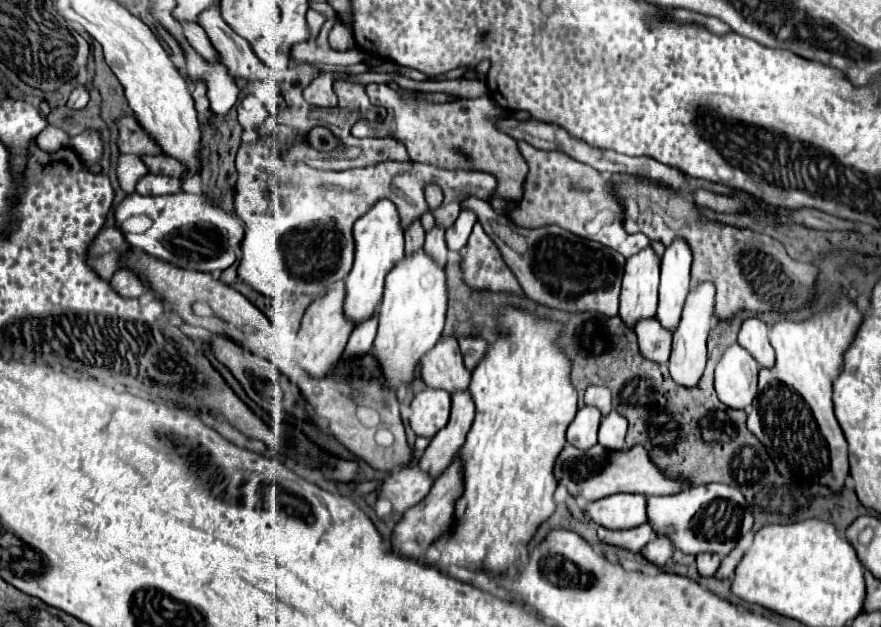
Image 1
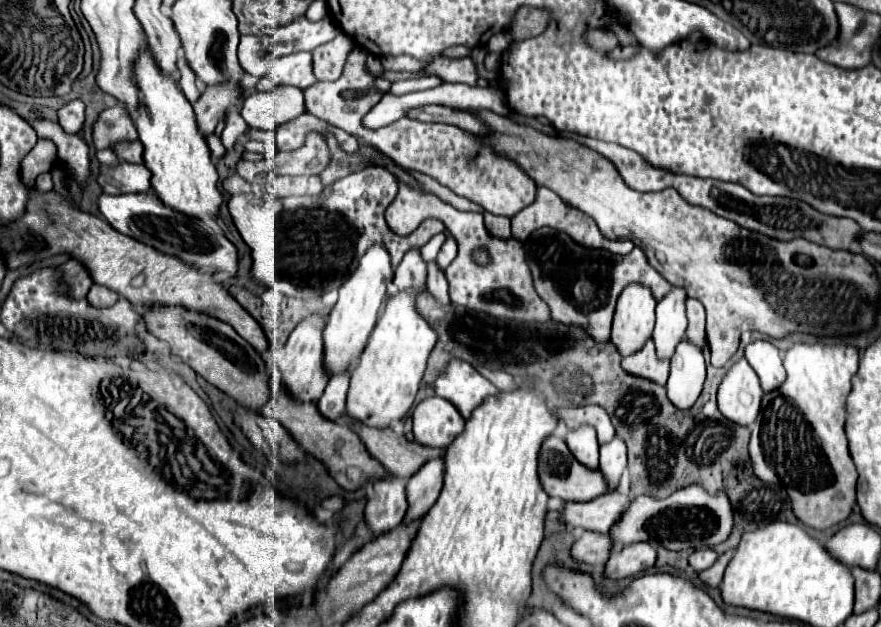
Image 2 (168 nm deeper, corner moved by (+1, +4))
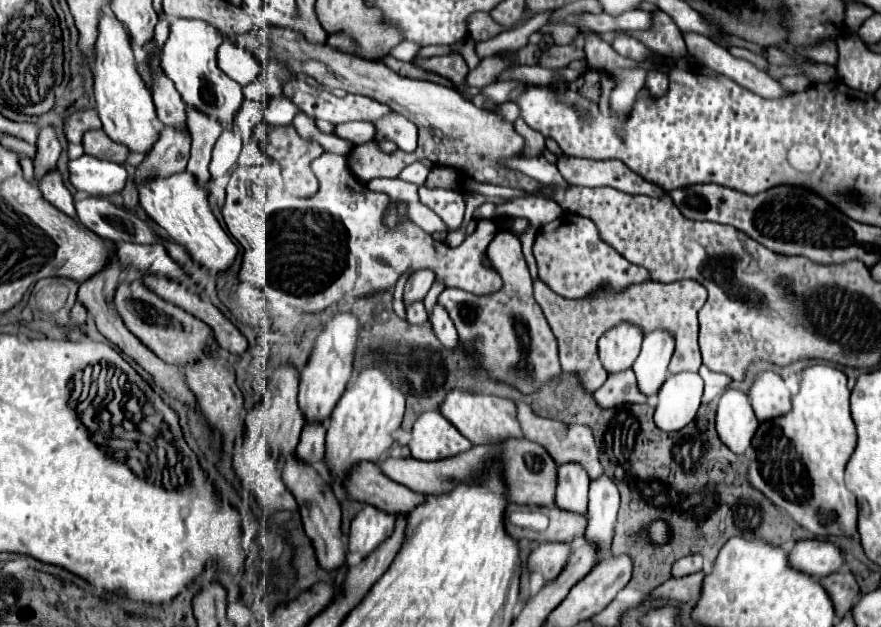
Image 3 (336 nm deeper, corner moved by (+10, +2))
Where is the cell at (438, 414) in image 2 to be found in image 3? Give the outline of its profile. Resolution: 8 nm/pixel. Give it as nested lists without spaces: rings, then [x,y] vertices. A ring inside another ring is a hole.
[[[434,409],[424,411],[416,419],[408,447],[412,457],[434,461],[466,451],[472,447],[472,443],[464,435],[460,435],[460,431],[448,419],[444,419],[444,415]]]

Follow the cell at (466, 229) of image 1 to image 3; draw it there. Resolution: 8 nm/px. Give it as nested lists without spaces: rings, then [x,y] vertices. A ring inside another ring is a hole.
[[[428,269],[416,271],[416,273],[408,279],[408,283],[406,283],[406,287],[404,287],[404,303],[422,301],[432,283],[434,283],[432,271],[428,271]]]

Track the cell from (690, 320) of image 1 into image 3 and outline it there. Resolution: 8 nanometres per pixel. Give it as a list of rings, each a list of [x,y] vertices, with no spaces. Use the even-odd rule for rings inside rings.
[[[698,373],[668,375],[658,391],[658,405],[654,421],[664,431],[678,431],[686,427],[702,401],[702,377]]]

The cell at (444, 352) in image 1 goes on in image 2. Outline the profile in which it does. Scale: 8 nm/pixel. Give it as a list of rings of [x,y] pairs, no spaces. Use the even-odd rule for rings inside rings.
[[[453,359],[449,367],[437,377],[435,393],[451,401],[463,419],[469,419],[471,413],[487,399],[499,393],[475,367],[465,361]]]

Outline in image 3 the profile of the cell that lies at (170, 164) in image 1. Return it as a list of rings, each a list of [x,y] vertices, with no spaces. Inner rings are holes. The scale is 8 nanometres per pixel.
[[[88,131],[84,135],[82,145],[88,155],[106,159],[106,161],[114,161],[114,163],[124,163],[130,153],[128,147],[124,147],[122,143],[108,139],[108,135],[104,135],[104,131]]]

